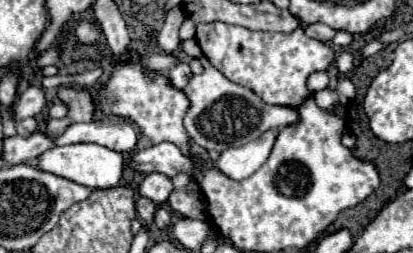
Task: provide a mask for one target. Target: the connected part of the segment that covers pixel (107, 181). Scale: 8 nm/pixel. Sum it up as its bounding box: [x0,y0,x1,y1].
[39,144,125,188]

